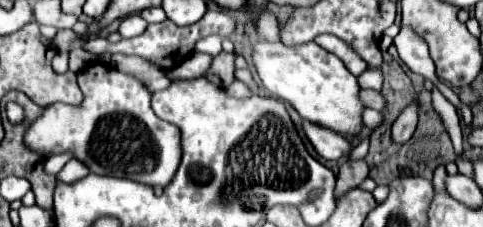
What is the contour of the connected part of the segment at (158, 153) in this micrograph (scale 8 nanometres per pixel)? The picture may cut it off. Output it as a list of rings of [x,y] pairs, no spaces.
[[[101,60],[89,62],[85,68],[77,72],[77,82],[83,92],[83,104],[79,108],[67,106],[67,104],[51,104],[43,110],[39,118],[35,118],[25,136],[23,144],[45,158],[51,158],[55,154],[71,152],[75,160],[83,162],[93,174],[99,176],[117,176],[117,178],[129,178],[143,184],[161,184],[167,186],[171,182],[171,176],[177,172],[179,160],[181,160],[181,144],[179,144],[179,130],[163,122],[155,116],[151,110],[151,92],[149,88],[135,76],[125,74]]]

